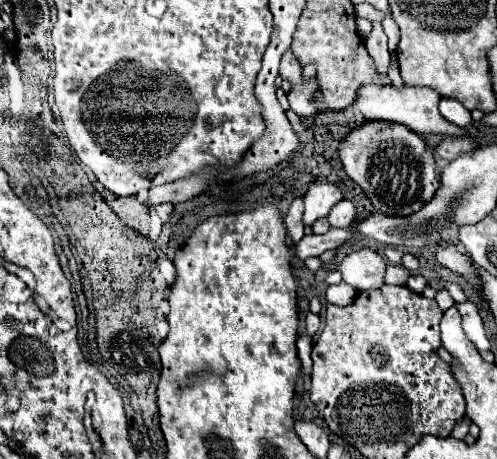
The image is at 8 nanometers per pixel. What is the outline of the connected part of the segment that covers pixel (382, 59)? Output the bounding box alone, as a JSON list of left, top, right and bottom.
[364,22,390,74]

